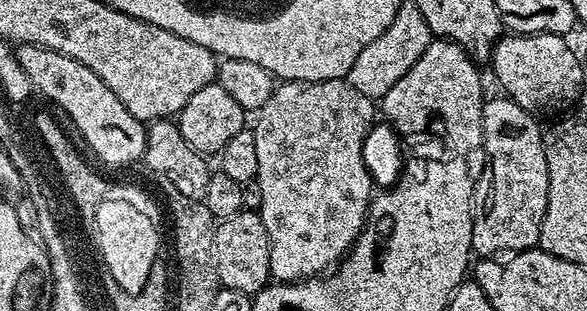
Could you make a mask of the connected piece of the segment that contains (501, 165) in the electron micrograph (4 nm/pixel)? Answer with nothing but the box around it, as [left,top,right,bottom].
[471,95,549,258]

